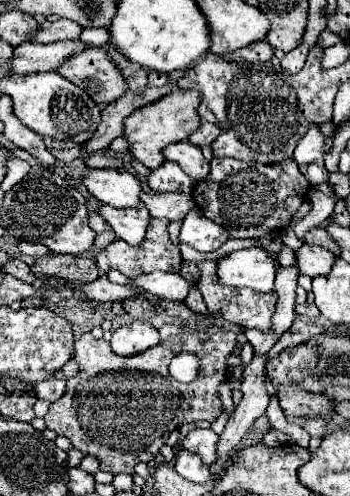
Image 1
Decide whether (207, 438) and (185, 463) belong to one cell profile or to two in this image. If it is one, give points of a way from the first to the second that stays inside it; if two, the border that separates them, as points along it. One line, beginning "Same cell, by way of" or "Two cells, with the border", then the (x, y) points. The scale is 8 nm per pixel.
Two cells, with the border (180, 448), (184, 450), (189, 450), (190, 452), (194, 452), (194, 454), (198, 454), (198, 456), (209, 467)

